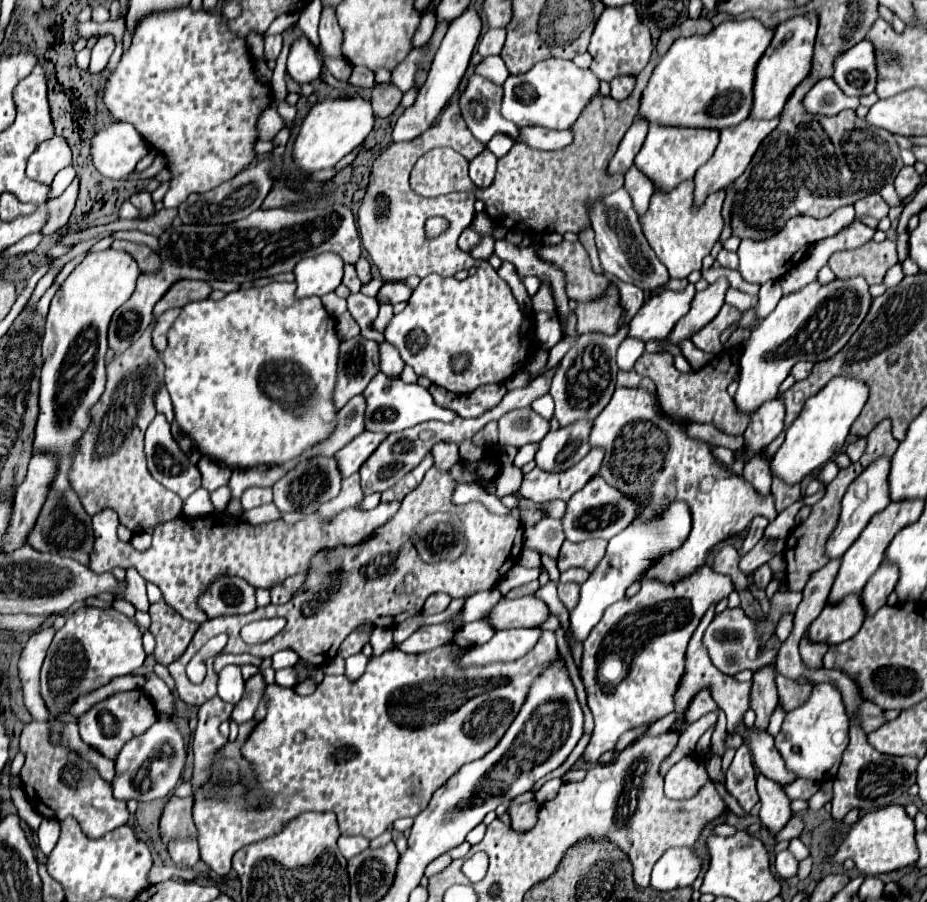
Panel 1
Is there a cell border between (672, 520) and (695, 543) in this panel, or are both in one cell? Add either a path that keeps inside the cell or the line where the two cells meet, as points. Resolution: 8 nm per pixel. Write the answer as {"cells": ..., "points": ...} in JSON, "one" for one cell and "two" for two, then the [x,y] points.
{"cells":"two","points":[[633,525],[655,520],[667,511],[668,506],[672,502],[682,501],[689,506],[691,530],[688,537],[679,548],[666,552],[656,560]]}

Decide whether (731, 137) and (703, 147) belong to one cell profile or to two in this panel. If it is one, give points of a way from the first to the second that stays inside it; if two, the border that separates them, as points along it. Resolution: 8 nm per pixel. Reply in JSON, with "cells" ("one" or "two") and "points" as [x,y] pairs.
{"cells":"two","points":[[693,181],[696,172],[704,164],[706,164],[706,162],[714,155],[714,152],[716,151],[716,148],[719,144],[719,131]]}

